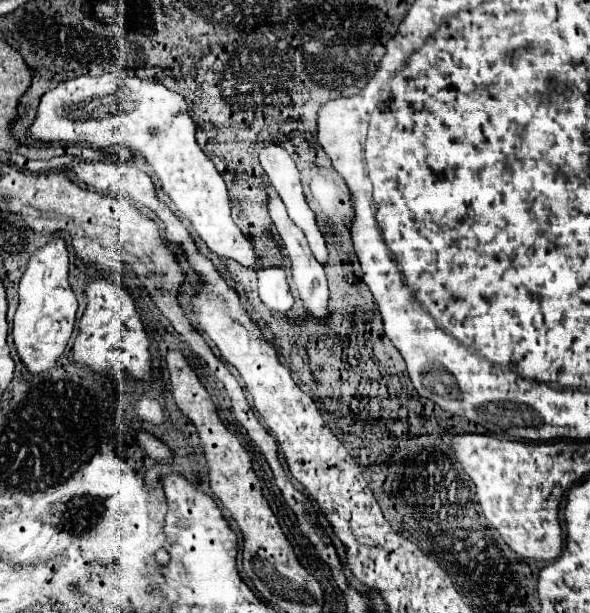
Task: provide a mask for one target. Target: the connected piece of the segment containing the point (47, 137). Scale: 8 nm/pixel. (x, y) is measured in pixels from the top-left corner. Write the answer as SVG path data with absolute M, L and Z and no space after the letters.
M122 69L100 77L76 77L60 83L40 99L36 121L30 127L30 135L40 141L86 141L96 149L108 149L114 147L114 143L122 143L128 149L142 153L154 167L172 209L194 225L210 251L222 259L234 259L240 265L258 271L260 299L274 311L290 311L294 307L294 295L290 293L284 269L258 263L260 255L256 253L254 243L232 221L226 183L214 163L198 147L194 133L196 123L180 93L166 89L158 81L138 79Z

